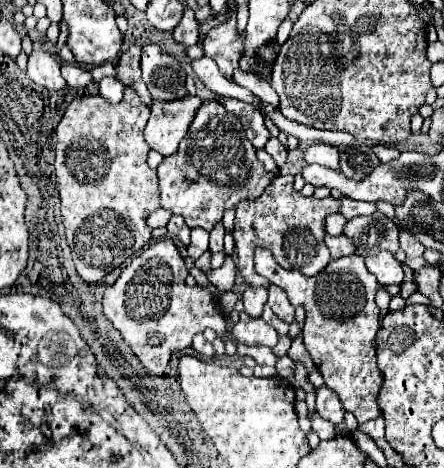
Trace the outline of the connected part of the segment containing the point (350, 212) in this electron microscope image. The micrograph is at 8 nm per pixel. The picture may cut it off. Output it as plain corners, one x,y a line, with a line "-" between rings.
346,198
342,202
342,214
346,216
346,220
350,220
354,216
372,216
372,214
376,214
376,206
368,204
368,202
358,202
358,200

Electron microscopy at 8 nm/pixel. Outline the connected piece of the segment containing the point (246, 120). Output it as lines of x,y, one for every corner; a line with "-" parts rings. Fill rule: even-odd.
220,98
220,102
224,106
230,108
230,112
238,114
242,118
242,124
244,124
244,130
246,130
246,136
248,140
252,142
252,146
258,150
258,148
264,148
264,144
268,142
270,138
270,132
268,128
264,126
264,116
262,112
254,106
254,104
246,104
246,102
240,102
240,100
234,100
234,98

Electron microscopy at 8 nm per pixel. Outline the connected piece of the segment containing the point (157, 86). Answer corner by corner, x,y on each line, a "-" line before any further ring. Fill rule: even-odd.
156,44
142,48
142,80
146,82
154,100
180,100
188,94
184,82
186,74
178,60
162,52

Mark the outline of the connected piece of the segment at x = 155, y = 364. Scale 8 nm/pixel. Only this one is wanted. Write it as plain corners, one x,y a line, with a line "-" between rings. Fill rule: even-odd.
164,238
134,256
120,278
104,292
102,306
106,318
120,330
126,344
152,374
168,366
172,354
188,348
198,332
212,328
216,334
222,334
226,330
224,310
216,298
207,288
190,288
186,276
188,268
174,242

